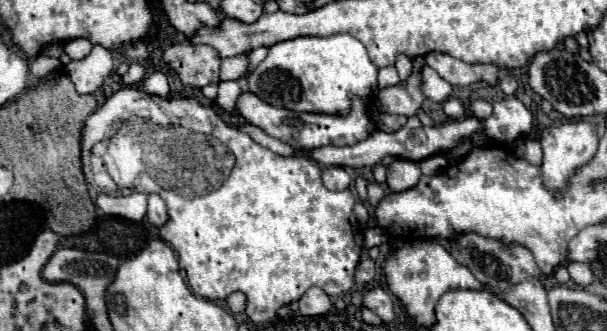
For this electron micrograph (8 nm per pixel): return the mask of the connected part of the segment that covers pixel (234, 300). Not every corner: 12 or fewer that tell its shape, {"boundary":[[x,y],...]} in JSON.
{"boundary":[[232,293],[226,299],[232,313],[242,313],[246,297]]}

